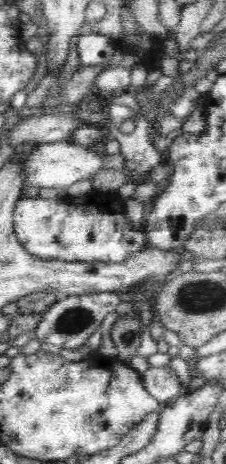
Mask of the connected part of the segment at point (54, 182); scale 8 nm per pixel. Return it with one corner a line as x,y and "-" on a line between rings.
74,139
47,142
34,150
33,156
26,162
27,176
26,186
43,188
67,188
79,180
87,179
94,175
103,166
105,150
102,145
83,146
82,143
74,142

